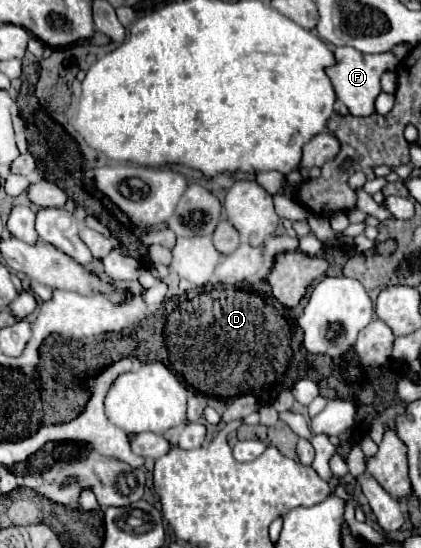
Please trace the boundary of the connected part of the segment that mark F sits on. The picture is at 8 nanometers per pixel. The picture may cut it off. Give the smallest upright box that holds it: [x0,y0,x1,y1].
[326,47,398,117]

